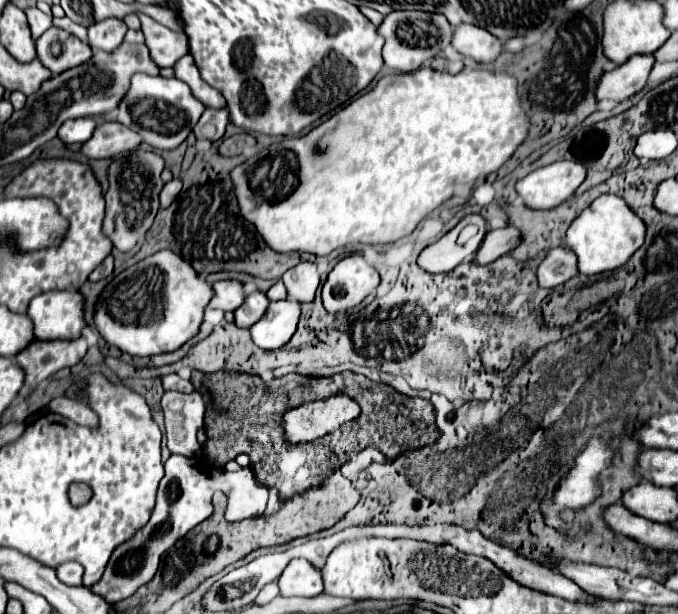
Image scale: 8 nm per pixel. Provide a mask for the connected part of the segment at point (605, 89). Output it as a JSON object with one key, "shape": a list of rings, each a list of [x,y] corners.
{"shape":[[[639,54],[639,56],[629,58],[625,64],[617,66],[615,70],[605,72],[597,84],[597,92],[595,92],[597,100],[611,98],[611,100],[621,102],[641,92],[647,86],[653,64],[655,64],[653,54],[651,56]]]}

